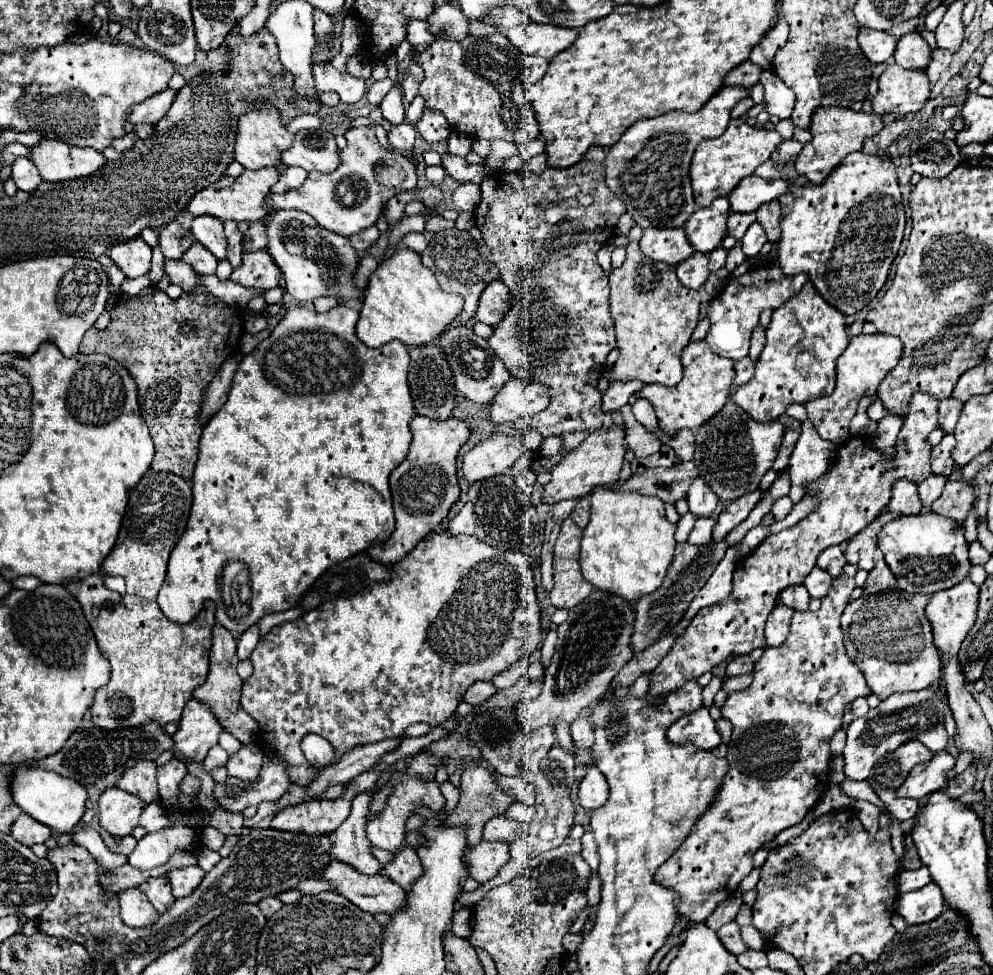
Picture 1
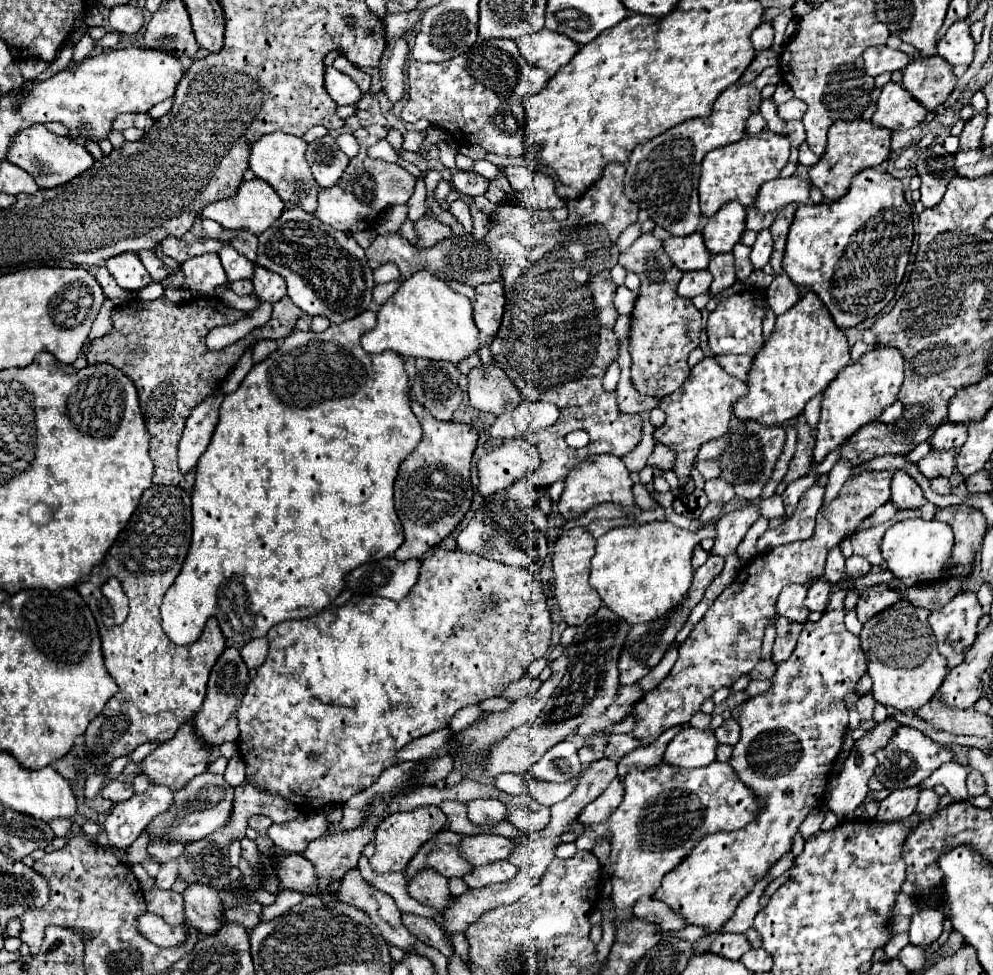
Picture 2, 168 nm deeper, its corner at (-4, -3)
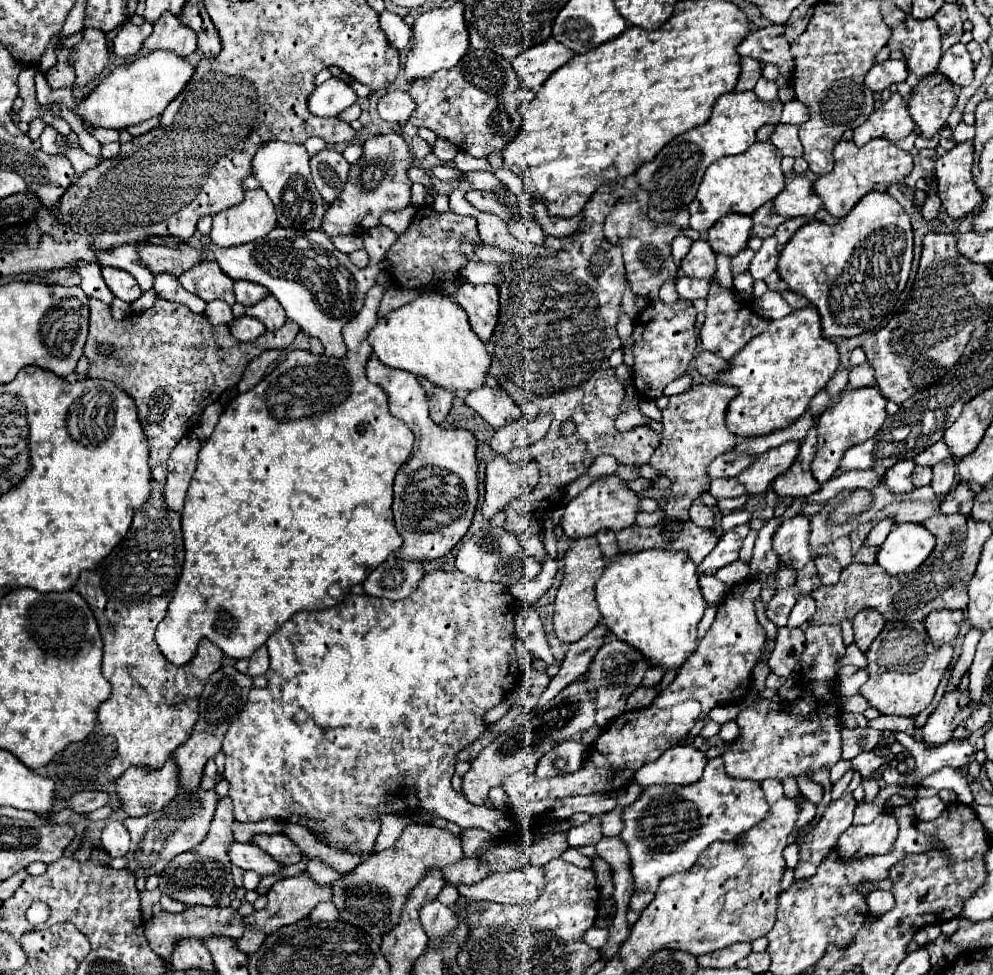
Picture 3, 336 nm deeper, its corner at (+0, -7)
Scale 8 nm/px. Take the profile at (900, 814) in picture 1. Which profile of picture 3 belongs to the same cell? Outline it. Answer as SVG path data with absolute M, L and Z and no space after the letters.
M927 797L927 799L917 799L915 805L915 817L923 823L929 823L933 821L935 817L941 815L941 811L945 809L945 803L939 799L939 797Z

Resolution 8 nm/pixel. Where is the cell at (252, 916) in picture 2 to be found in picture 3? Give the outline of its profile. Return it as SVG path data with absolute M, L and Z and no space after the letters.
M195 905L189 907L181 913L169 913L169 911L161 911L157 915L153 915L147 923L145 923L145 935L147 941L151 945L151 949L159 955L169 959L169 953L173 949L173 941L181 939L181 937L195 937L195 939L203 939L203 937L211 937L211 935L227 935L231 939L241 939L245 931L245 921L239 915L239 911L235 911L233 907L205 907L205 905Z

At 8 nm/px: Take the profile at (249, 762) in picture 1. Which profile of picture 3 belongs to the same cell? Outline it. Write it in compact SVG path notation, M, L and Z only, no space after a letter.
M223 797L219 801L215 819L211 823L211 829L201 845L197 845L191 851L185 851L169 861L169 865L161 871L159 889L161 893L169 895L171 899L177 899L185 905L209 905L209 907L227 907L231 889L233 889L233 877L231 877L231 859L229 859L229 847L235 843L233 837L233 801L229 797Z

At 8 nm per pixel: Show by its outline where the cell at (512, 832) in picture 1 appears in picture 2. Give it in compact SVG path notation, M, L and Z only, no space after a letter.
M473 835L473 837L463 837L459 845L461 857L465 857L471 865L489 865L493 861L507 859L513 849L511 839L501 837L501 835Z

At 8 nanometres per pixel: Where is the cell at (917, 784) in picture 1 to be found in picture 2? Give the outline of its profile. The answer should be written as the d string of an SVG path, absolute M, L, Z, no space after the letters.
M907 787L907 789L891 791L891 795L881 801L879 813L875 815L873 821L877 821L877 823L895 823L895 821L907 819L909 815L915 813L919 793L921 793L919 787Z

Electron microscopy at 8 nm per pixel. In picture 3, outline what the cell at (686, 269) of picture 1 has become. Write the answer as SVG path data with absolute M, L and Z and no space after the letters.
M679 277L675 287L677 287L677 293L679 293L679 299L683 299L683 301L695 301L695 299L707 297L707 291L709 291L711 283L707 279Z

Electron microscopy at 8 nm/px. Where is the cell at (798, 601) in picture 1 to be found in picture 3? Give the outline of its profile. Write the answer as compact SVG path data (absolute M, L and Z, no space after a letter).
M783 589L779 591L771 603L767 605L767 619L773 621L777 627L783 627L787 625L787 619L789 619L789 613L793 609L793 605L797 603L797 595L793 589Z

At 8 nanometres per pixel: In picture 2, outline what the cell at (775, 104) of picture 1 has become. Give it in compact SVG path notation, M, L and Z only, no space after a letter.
M791 99L791 101L787 101L787 103L783 103L783 105L777 107L777 115L781 119L785 119L785 121L789 121L789 119L801 119L803 113L805 113L805 109L807 109L807 105L801 99Z

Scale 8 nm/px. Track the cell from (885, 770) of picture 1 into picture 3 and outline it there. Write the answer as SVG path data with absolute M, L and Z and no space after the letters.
M895 733L895 741L899 741L905 747L905 753L911 755L915 761L913 771L901 773L897 767L891 767L883 771L883 781L887 785L917 785L919 779L927 777L933 771L939 771L943 767L965 767L971 761L971 755L975 753L975 747L969 745L969 741L947 741L943 745L927 745L921 739L915 739L905 733Z

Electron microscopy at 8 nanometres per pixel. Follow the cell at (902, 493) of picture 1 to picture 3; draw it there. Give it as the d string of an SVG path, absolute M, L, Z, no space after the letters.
M899 461L897 465L893 465L891 469L887 469L885 473L885 485L897 493L897 495L905 495L911 493L915 487L911 483L911 473L913 473L915 463L913 461Z

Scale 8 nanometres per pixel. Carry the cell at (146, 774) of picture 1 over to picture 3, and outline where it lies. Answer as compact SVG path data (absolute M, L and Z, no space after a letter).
M81 791L81 793L75 793L69 807L77 813L89 813L89 811L95 811L103 805L109 803L109 793L105 791Z

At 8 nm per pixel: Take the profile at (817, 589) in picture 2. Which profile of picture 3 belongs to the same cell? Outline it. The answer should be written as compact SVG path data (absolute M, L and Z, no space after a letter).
M803 595L797 603L795 603L795 607L793 607L793 611L791 611L791 615L789 615L789 627L799 627L801 623L805 623L805 621L809 621L809 617L815 613L815 601L813 601L813 597L811 595Z

